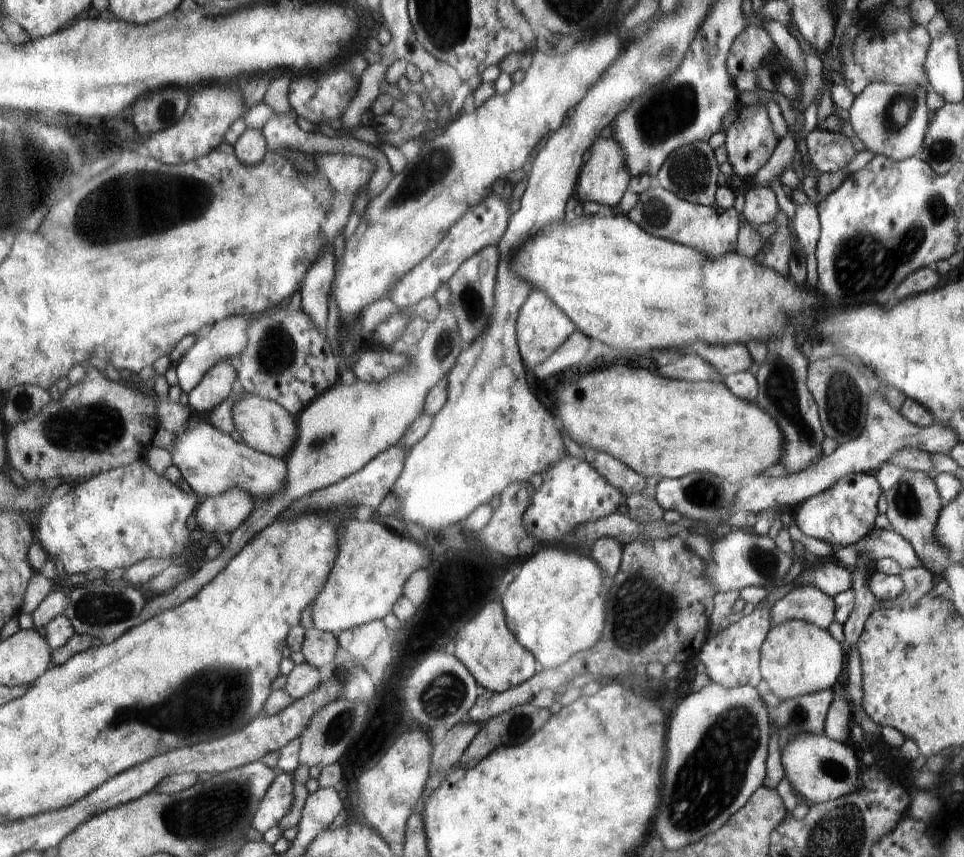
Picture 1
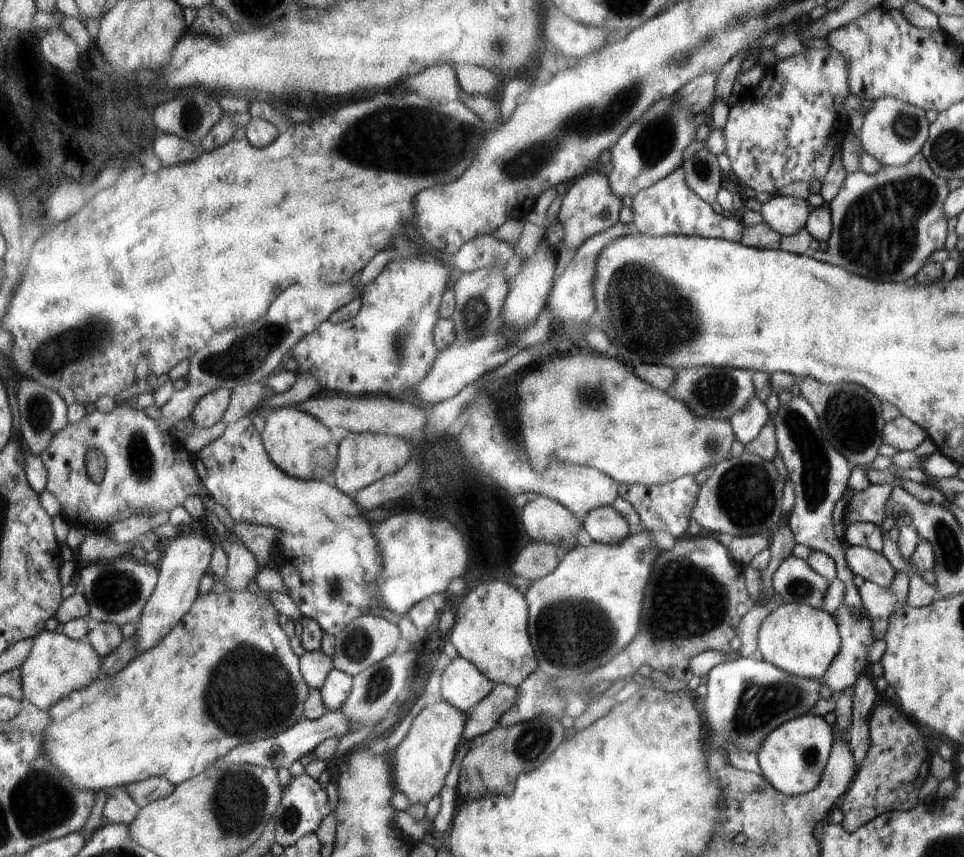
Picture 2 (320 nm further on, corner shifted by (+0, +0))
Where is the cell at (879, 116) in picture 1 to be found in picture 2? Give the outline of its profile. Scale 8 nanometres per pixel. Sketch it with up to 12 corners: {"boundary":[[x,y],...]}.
{"boundary":[[874,100],[858,136],[882,166],[913,161],[928,141],[921,107]]}

